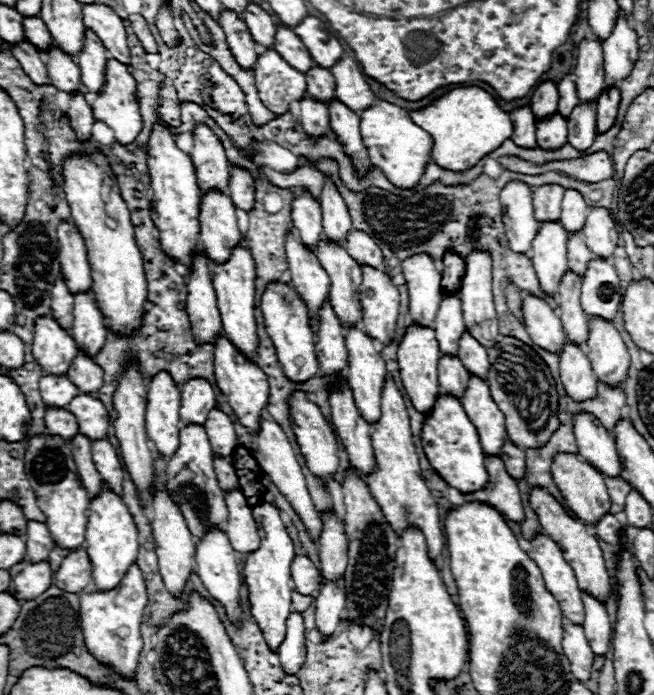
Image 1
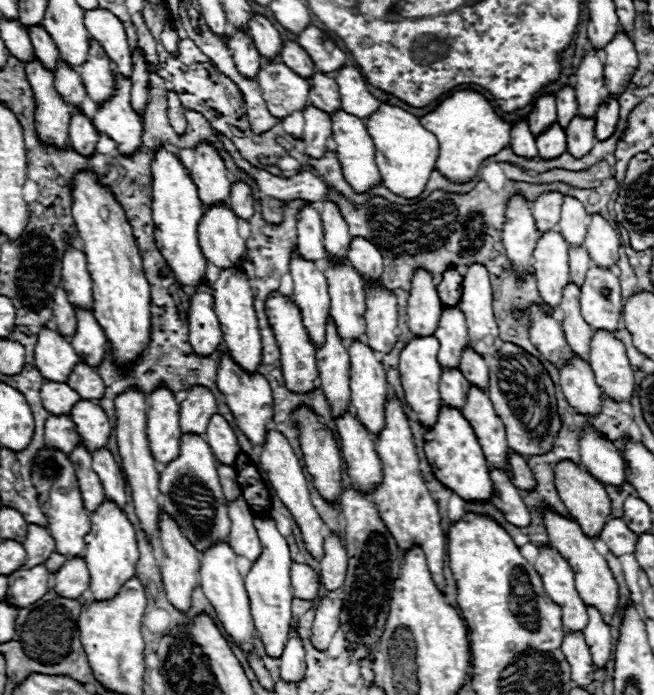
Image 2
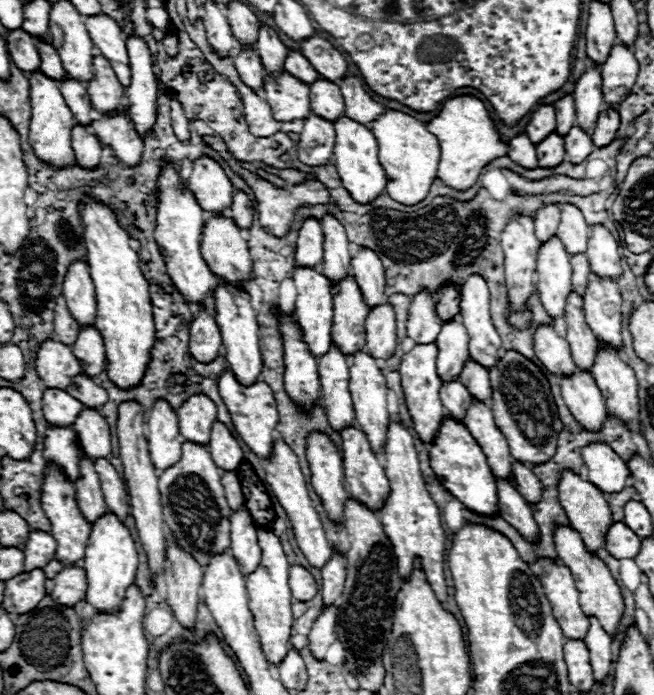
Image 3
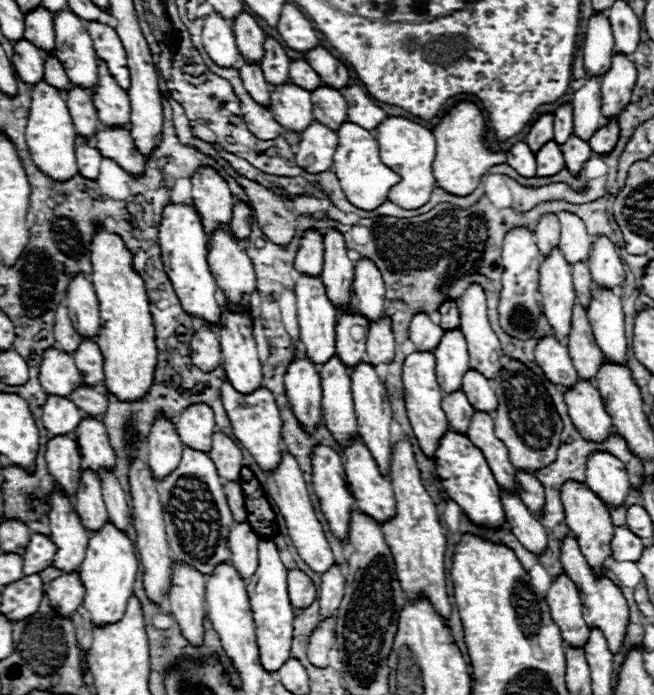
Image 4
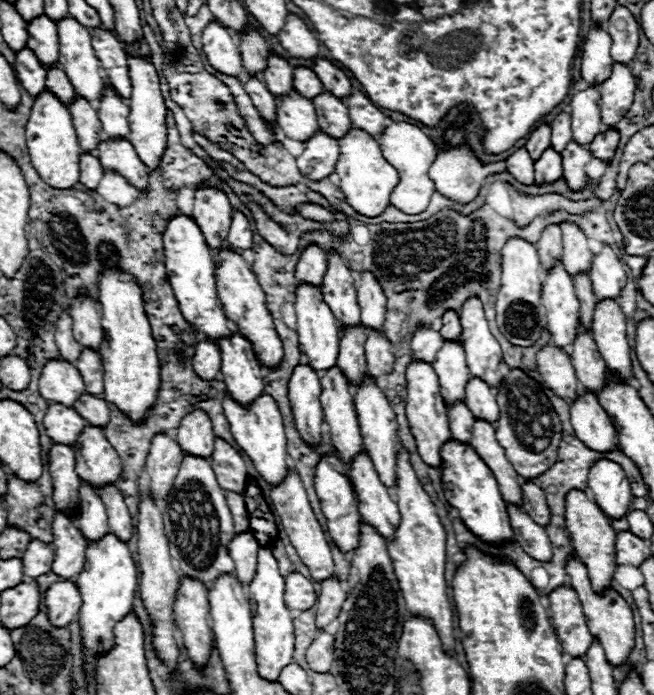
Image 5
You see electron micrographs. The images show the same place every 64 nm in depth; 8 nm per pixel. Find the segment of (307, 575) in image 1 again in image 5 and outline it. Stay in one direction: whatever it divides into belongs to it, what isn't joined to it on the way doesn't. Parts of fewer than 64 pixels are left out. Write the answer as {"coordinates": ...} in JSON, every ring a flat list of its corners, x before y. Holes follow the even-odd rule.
{"coordinates":[[290,572,286,576,286,594,284,602,290,610,308,610,316,604,316,592,312,588,312,582,302,576,300,572]]}

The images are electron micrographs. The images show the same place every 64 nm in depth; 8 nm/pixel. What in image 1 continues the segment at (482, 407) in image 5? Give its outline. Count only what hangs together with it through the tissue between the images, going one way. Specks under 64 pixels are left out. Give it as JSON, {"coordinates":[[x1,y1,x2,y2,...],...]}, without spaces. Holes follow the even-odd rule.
{"coordinates":[[464,330,462,338,460,338,458,356,460,356,460,360,464,362,464,366,468,368,470,374,476,374,476,376,486,378,488,364,490,364,488,354,486,354,486,348,476,338,472,338,472,334,468,330]]}

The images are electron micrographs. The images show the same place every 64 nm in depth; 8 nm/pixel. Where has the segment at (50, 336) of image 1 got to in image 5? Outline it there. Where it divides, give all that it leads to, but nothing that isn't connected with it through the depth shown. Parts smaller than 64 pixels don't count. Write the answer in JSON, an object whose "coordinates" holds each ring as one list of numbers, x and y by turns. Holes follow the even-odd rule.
{"coordinates":[[54,358,42,368,40,394,48,402,62,402,64,406,72,406,82,392,82,376,74,364,68,364,68,360]]}

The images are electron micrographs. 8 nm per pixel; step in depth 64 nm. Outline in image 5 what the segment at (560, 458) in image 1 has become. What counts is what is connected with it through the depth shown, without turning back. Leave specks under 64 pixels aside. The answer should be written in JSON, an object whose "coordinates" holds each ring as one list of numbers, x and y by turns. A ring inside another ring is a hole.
{"coordinates":[[572,490,566,496,566,530,572,536,572,546,574,546,576,554,580,556,584,566,588,568,588,576,590,576,594,590,602,592,604,586,610,586,614,566,616,566,616,550,614,550,616,532,610,526,608,516,602,512,600,506,596,506,594,500,588,498,586,492]]}

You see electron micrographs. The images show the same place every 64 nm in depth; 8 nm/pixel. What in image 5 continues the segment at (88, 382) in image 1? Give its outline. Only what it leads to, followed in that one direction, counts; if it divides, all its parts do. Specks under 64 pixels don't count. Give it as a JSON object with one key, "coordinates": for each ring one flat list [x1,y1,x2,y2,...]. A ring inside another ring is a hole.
{"coordinates":[[82,394,78,400,76,400,76,412,88,422,88,424,94,424,94,426,106,426,108,424,108,418,110,418,110,408,108,408,108,402,100,396,92,396,92,394]]}

